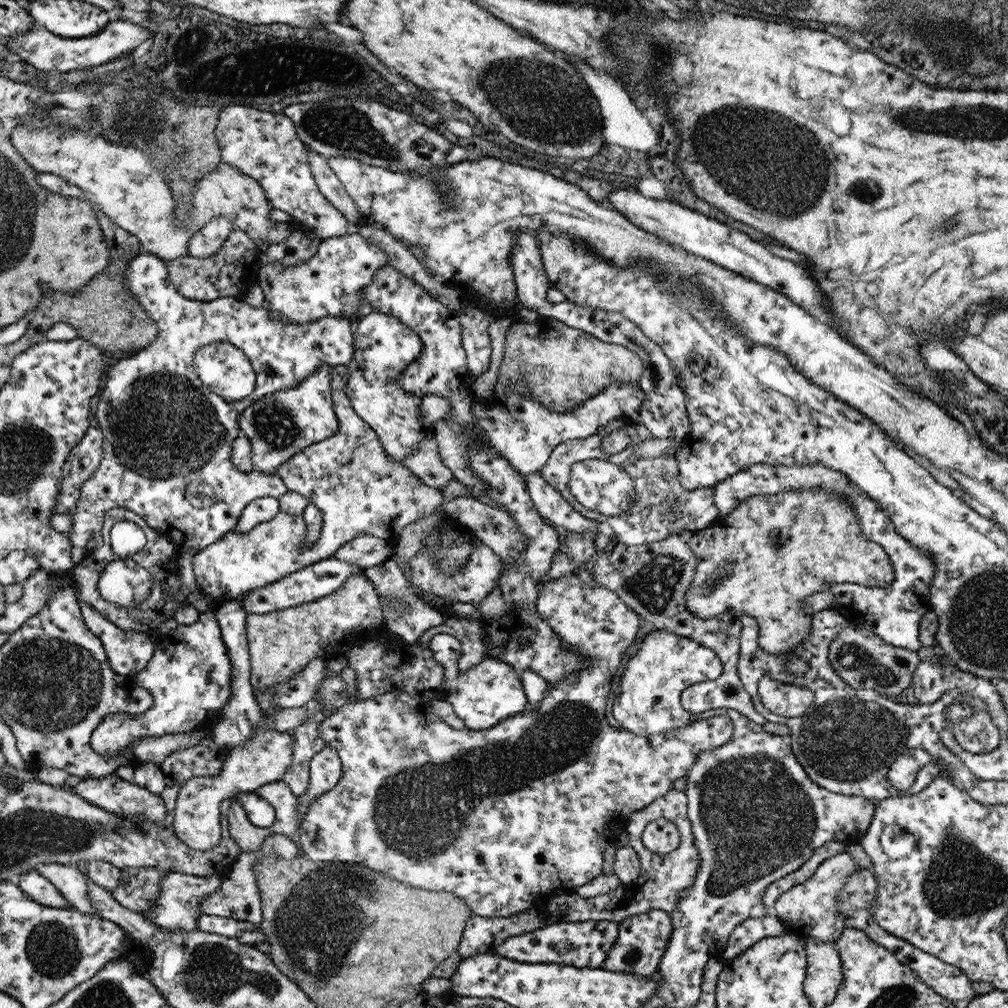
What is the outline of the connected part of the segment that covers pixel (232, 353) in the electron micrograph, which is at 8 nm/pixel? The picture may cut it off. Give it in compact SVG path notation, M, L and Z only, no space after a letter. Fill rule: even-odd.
M214 341L200 347L195 354L194 368L204 386L226 401L237 402L246 399L257 387L257 373L248 355L228 341Z

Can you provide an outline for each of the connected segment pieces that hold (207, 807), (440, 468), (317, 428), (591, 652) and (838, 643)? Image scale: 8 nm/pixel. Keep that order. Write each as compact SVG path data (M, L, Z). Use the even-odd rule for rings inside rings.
M256 726L254 736L242 748L228 749L224 766L213 776L197 776L184 781L178 791L175 815L172 818L175 834L186 847L210 850L217 847L222 838L220 828L220 802L240 792L253 792L264 785L282 780L294 758L294 740L290 731L276 732L264 726Z
M424 440L416 453L404 457L403 464L424 484L436 489L444 488L454 478L454 473L442 463L440 451L434 440Z
M323 367L316 375L308 376L298 388L273 393L240 413L238 424L251 442L254 470L278 475L280 464L303 452L304 448L322 443L340 432L330 369Z
M594 529L581 533L568 531L567 534L563 549L576 567L572 573L546 581L538 593L535 608L540 618L547 623L549 631L553 631L563 643L563 650L584 656L588 667L582 667L580 671L574 671L556 683L548 682L548 691L544 699L540 701L540 705L536 707L536 711L524 710L520 714L500 721L492 728L480 730L469 729L466 726L463 729L452 728L423 704L416 710L412 708L412 712L408 712L408 728L406 728L406 704L400 696L396 696L396 692L376 695L364 701L350 699L350 702L340 707L340 711L324 719L318 728L320 735L324 737L325 744L339 753L343 765L343 776L340 776L335 788L318 796L312 802L308 814L304 816L297 841L301 855L316 862L338 861L365 866L369 870L382 872L389 878L396 878L399 882L410 884L415 888L452 892L466 901L473 915L484 918L510 918L524 911L539 908L544 902L556 896L575 893L580 886L601 876L604 851L608 845L615 844L618 836L626 830L626 824L632 812L642 810L656 798L670 792L675 780L687 776L688 772L695 769L700 751L708 751L729 744L734 733L734 724L728 716L716 715L692 722L690 726L671 732L667 737L632 737L629 731L620 730L608 722L604 712L606 712L606 702L610 700L612 680L620 672L618 664L622 664L622 660L628 656L628 650L636 644L641 616L626 605L615 592L599 586L590 573L590 564L599 553L594 545L598 531Z
M849 624L830 643L829 661L836 674L852 688L870 689L881 697L896 699L910 686L921 659L916 651L886 644L870 628Z

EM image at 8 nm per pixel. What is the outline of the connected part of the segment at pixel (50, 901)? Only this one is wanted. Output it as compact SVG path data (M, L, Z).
M29 870L19 877L19 888L32 900L47 905L49 908L73 909L70 901L57 889L57 886L38 872Z

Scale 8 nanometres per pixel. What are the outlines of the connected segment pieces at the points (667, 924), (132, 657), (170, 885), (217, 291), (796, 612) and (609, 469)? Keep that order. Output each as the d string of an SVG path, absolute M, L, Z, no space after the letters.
M652 910L645 914L630 916L622 920L618 925L618 936L616 942L609 950L608 958L604 960L602 968L610 972L624 972L624 974L636 974L640 977L649 978L658 971L660 961L673 926L668 913L660 910Z
M79 595L77 596L77 600L79 601L80 612L83 613L88 628L90 628L93 633L100 636L103 642L104 651L106 651L106 656L108 656L108 663L123 677L134 678L152 658L156 649L154 642L150 640L147 633L136 630L124 631L120 629L118 625L110 622L110 619L100 614L94 606L90 606L90 604L86 604L84 600L80 600Z
M182 872L164 873L161 881L160 897L156 899L149 912L141 912L141 916L151 921L156 927L172 932L190 932L198 930L197 921L203 916L201 912L202 900L208 894L214 894L223 884L223 879L215 876L197 876L196 874L182 874Z
M233 229L214 255L206 258L178 257L165 260L169 276L167 284L172 285L188 300L211 301L222 297L236 297L242 295L246 284L258 278L262 266L258 262L256 240L250 238L246 232Z
M810 490L810 491L788 491L780 492L780 494L772 494L766 496L748 497L746 500L740 500L739 506L726 517L719 516L718 520L710 525L708 528L694 531L686 536L687 544L694 552L699 561L696 563L696 573L694 573L694 579L692 584L686 589L686 606L692 614L696 614L698 618L702 620L708 620L712 616L718 616L718 614L724 614L724 612L736 612L736 617L752 616L756 619L758 625L758 638L756 638L757 646L764 650L764 653L768 655L787 655L790 650L793 650L796 645L802 643L806 637L810 637L813 632L812 622L813 615L806 614L803 611L803 601L816 594L816 592L822 592L828 585L832 583L842 584L850 583L852 586L862 585L863 587L870 588L886 588L890 586L892 582L896 580L896 572L892 561L885 554L885 550L876 542L868 540L861 531L860 524L857 522L857 517L854 512L851 512L850 500L842 500L840 496L836 494L830 494L826 490Z
M590 459L572 465L568 489L576 501L585 508L613 517L629 510L629 506L631 506L629 502L633 500L631 497L634 495L634 480L628 476L628 472L625 472L624 468L620 468L612 462Z

